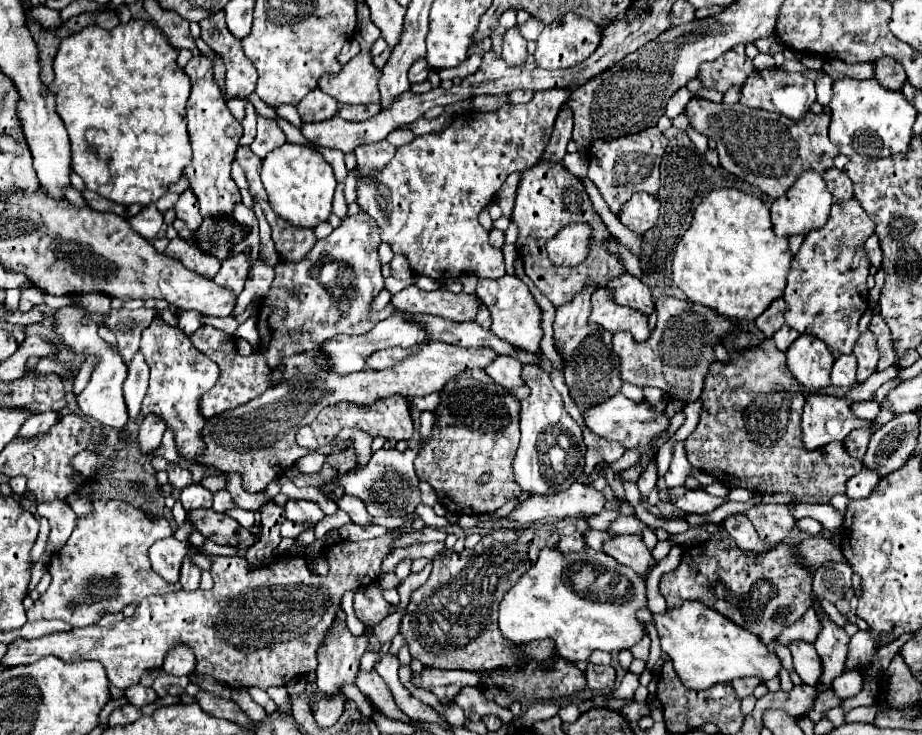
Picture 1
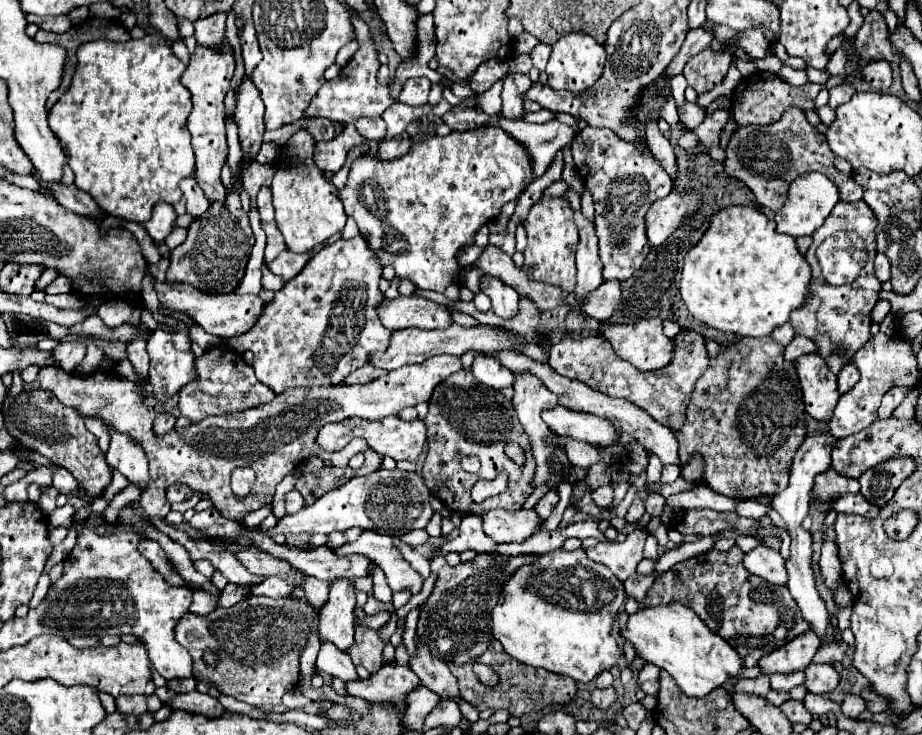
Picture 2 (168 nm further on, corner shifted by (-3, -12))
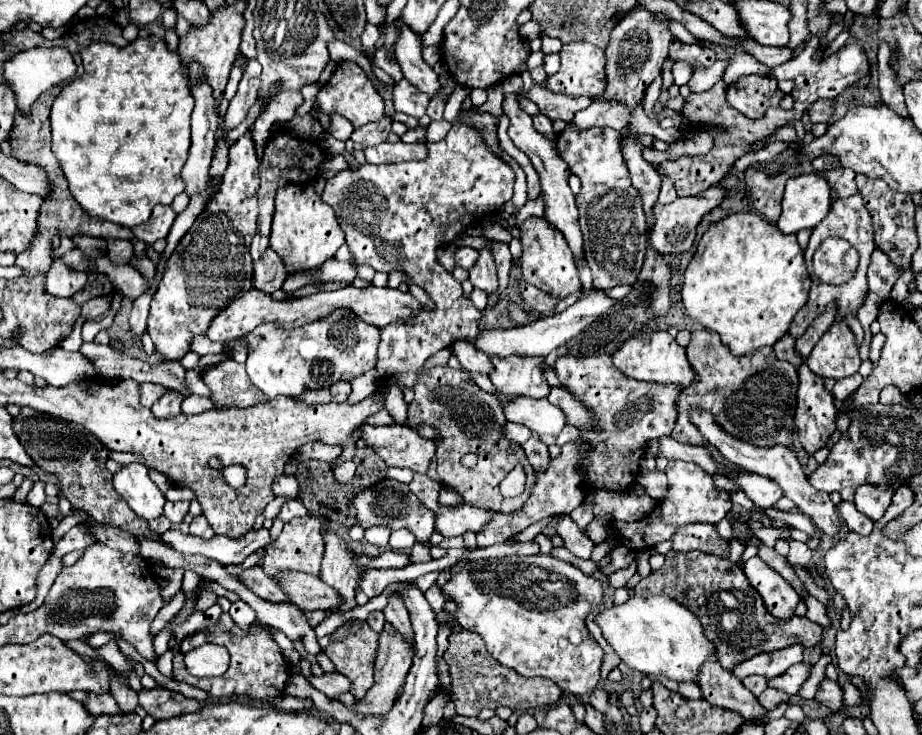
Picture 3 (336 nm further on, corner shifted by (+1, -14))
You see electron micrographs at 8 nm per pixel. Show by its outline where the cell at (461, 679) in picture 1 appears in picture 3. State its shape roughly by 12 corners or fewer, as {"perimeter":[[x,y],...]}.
{"perimeter":[[343,674],[313,676],[309,682],[329,698],[349,692]]}

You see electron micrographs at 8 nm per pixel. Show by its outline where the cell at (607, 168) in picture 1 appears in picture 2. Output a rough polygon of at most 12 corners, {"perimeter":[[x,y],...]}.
{"perimeter":[[607,128],[571,142],[593,194],[603,280],[649,254],[645,214],[673,182]]}

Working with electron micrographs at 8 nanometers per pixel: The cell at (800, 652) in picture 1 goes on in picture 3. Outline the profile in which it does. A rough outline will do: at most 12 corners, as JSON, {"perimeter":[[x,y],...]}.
{"perimeter":[[825,678],[819,684],[815,700],[841,710],[843,690],[837,682]]}

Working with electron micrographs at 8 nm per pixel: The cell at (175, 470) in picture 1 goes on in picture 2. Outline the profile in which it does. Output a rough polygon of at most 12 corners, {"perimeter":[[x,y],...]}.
{"perimeter":[[175,484],[167,490],[171,504],[191,498],[187,486]]}

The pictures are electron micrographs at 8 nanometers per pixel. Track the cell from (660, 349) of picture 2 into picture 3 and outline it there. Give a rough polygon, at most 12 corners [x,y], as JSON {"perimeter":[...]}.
{"perimeter":[[667,330],[629,336],[613,354],[623,374],[689,386],[685,348]]}

